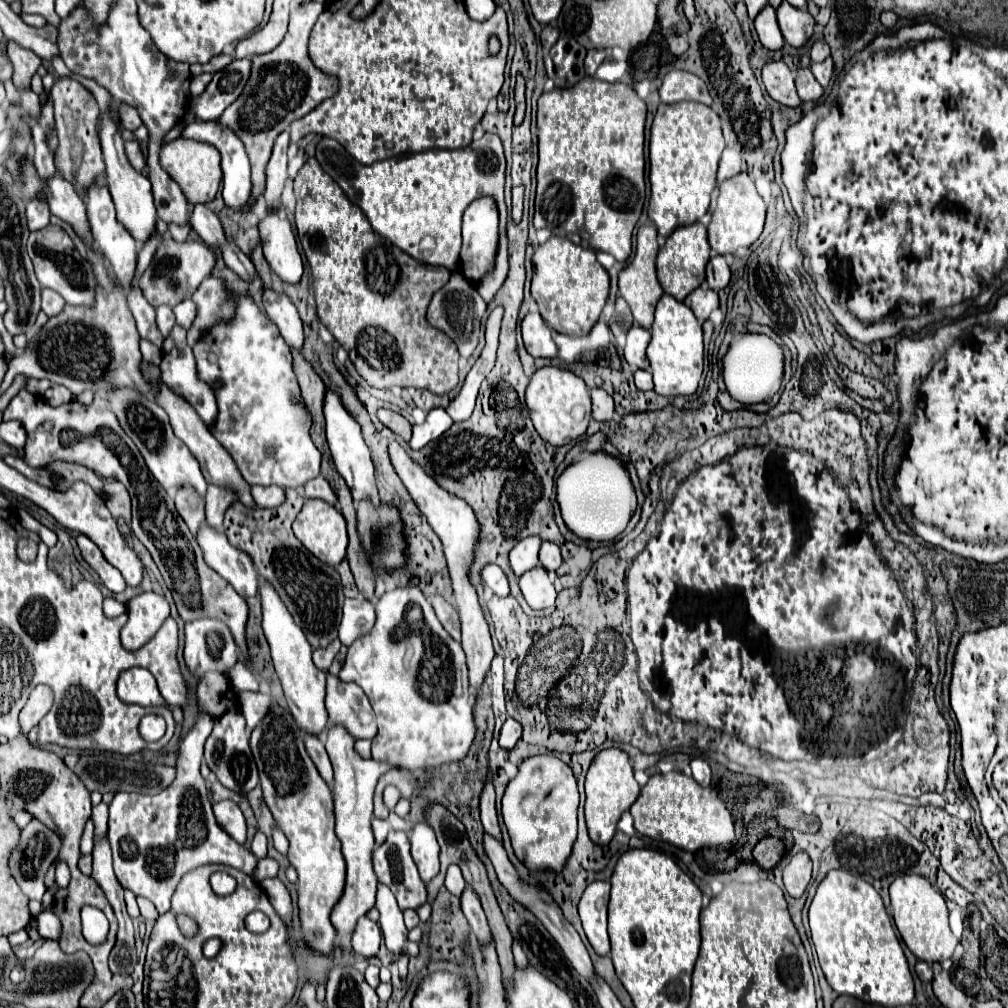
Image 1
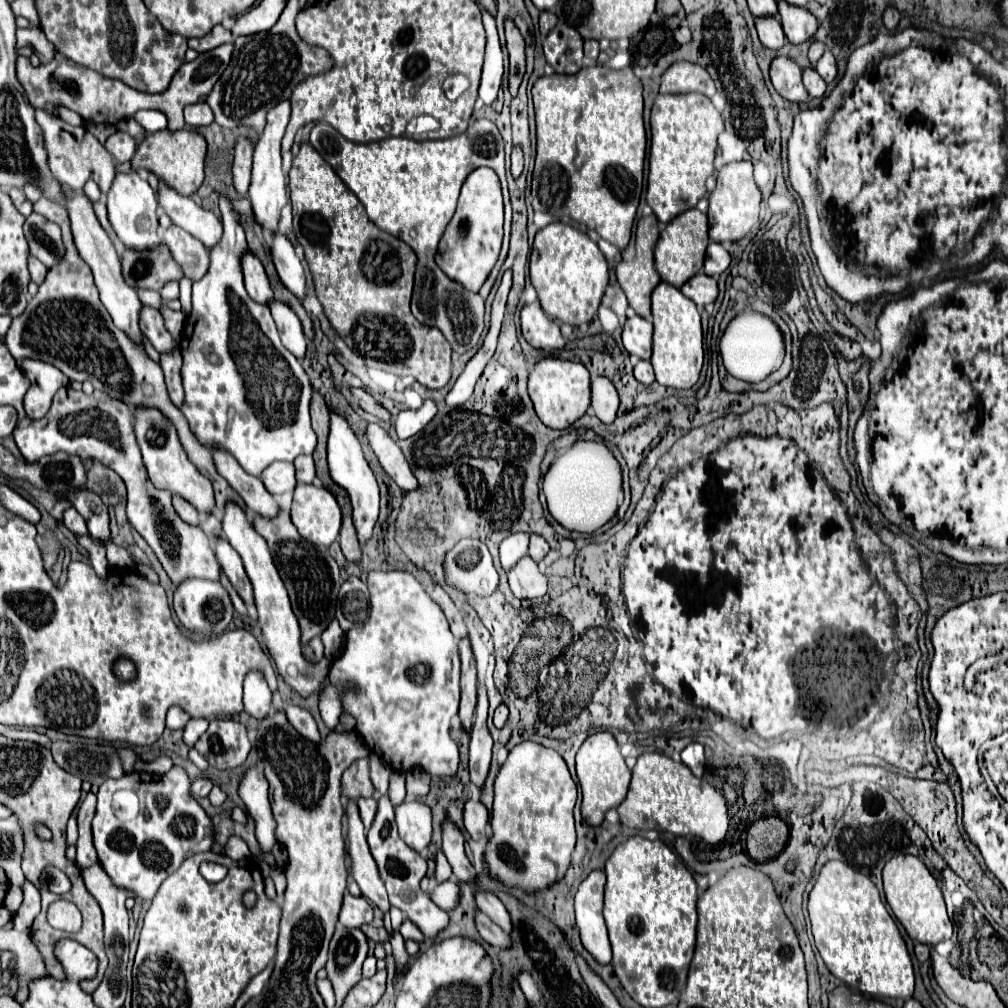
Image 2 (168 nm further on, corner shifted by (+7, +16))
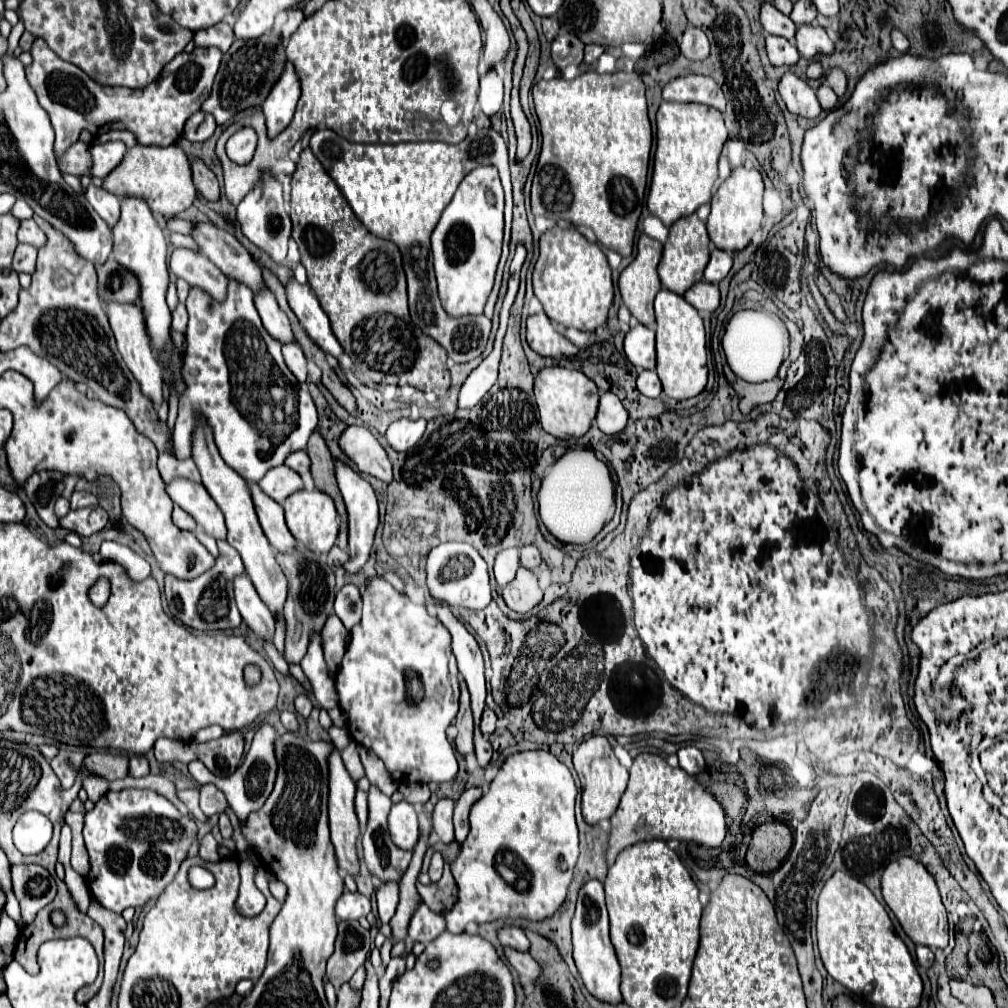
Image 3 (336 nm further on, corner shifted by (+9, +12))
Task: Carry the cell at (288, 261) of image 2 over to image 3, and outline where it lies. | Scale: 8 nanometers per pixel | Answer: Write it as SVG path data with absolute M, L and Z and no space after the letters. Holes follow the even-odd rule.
M288 276L284 290L286 290L286 298L288 298L292 312L298 316L298 320L304 326L304 330L308 332L308 336L322 350L326 350L338 358L342 354L342 346L338 344L336 336L332 334L328 316L320 308L320 302L316 300L312 288L308 284L298 284L292 276Z

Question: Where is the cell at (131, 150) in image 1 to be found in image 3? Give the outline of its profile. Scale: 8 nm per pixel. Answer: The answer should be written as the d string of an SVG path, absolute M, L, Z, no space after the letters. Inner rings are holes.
M116 140L116 142L104 142L104 144L94 144L92 146L92 176L96 178L106 178L124 158L126 154L126 144Z

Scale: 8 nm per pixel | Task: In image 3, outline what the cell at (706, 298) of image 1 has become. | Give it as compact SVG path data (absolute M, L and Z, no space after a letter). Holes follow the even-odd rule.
M700 280L684 294L684 300L692 304L698 312L714 312L720 304L720 292L716 284Z

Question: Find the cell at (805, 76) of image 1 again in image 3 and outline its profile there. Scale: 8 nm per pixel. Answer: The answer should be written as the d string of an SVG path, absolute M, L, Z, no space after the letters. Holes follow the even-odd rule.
M826 84L818 86L816 90L816 96L818 96L818 102L824 110L832 110L836 104L838 104L838 96L832 92L832 88L828 88Z

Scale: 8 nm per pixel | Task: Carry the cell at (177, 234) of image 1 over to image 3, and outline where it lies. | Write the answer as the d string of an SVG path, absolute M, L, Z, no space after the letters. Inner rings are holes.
M174 248L170 254L170 270L184 278L190 286L206 290L216 300L226 298L226 276L200 252L190 248Z

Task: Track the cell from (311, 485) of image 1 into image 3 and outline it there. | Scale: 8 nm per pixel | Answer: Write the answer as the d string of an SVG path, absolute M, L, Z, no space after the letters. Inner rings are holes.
M298 450L298 452L290 454L284 464L286 464L288 468L292 468L294 472L298 472L298 474L304 478L306 486L312 488L312 480L310 480L310 458L308 458L306 450Z

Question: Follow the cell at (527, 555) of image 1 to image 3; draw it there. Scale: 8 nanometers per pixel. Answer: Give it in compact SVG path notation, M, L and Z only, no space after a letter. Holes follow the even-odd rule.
M506 548L502 550L498 556L496 556L496 564L494 564L494 576L496 576L496 582L500 588L504 588L510 580L514 580L516 576L516 570L520 566L520 560L518 560L518 548Z

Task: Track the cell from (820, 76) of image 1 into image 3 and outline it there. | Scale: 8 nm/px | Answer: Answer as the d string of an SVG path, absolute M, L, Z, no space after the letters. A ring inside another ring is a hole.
M830 68L824 78L826 78L826 84L828 84L838 96L842 96L842 94L846 92L846 76L844 76L844 72L842 72L840 68Z

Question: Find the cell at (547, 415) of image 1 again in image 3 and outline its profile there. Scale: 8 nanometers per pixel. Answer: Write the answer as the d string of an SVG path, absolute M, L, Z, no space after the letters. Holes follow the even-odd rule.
M562 366L542 368L534 380L534 394L536 394L536 404L540 410L542 428L560 440L580 438L588 432L590 422L596 416L598 398L600 398L596 384L584 372L568 370Z

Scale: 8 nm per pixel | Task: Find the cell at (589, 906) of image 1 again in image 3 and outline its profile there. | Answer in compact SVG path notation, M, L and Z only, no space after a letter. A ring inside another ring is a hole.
M588 880L578 894L576 914L572 920L572 940L574 940L574 962L586 984L586 988L600 1000L616 1004L622 1002L620 996L620 966L608 936L608 912L604 902L604 886L600 880Z

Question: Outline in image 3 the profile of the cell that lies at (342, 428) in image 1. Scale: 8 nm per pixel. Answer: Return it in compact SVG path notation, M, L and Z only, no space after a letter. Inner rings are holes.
M334 460L336 462L336 480L340 486L340 492L344 496L346 508L348 508L348 528L350 528L350 538L348 538L348 552L350 552L350 560L344 564L344 568L348 572L358 572L372 550L372 542L374 542L374 534L378 528L378 500L376 494L370 486L368 480L364 480L356 470L352 470L348 464L344 464L342 460Z

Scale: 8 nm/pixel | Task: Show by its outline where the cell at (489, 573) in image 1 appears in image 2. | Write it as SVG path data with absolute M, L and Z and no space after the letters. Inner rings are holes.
M460 540L444 558L446 584L468 596L490 596L498 588L492 556L480 540Z

